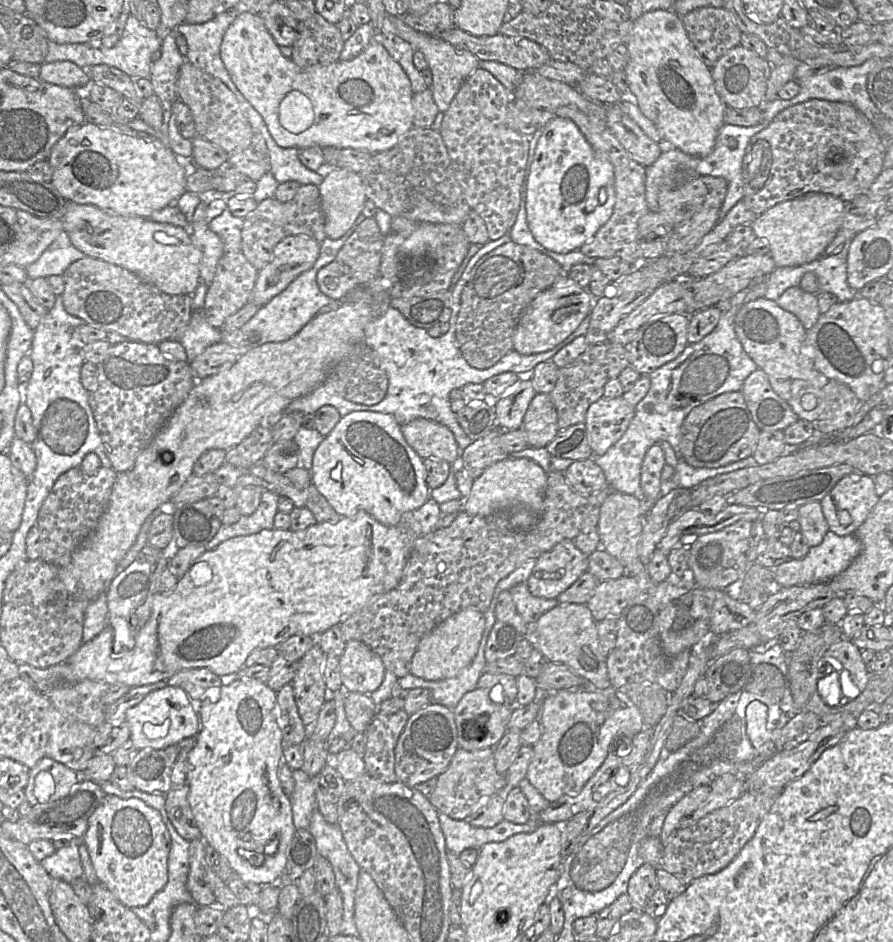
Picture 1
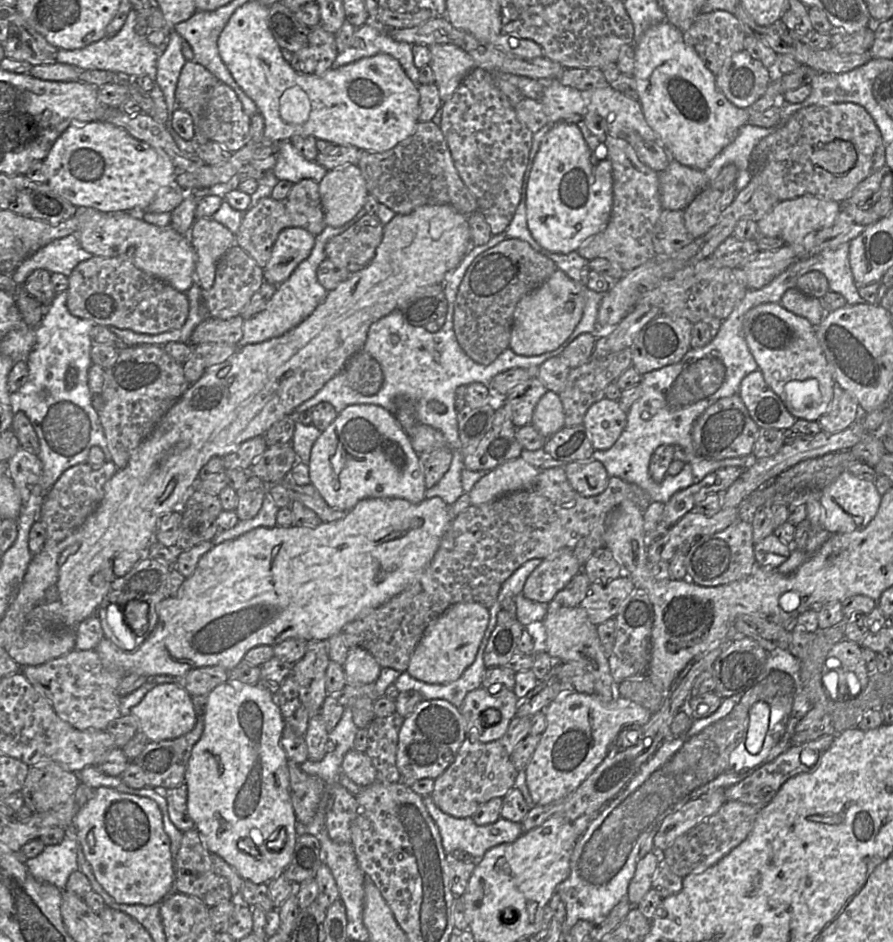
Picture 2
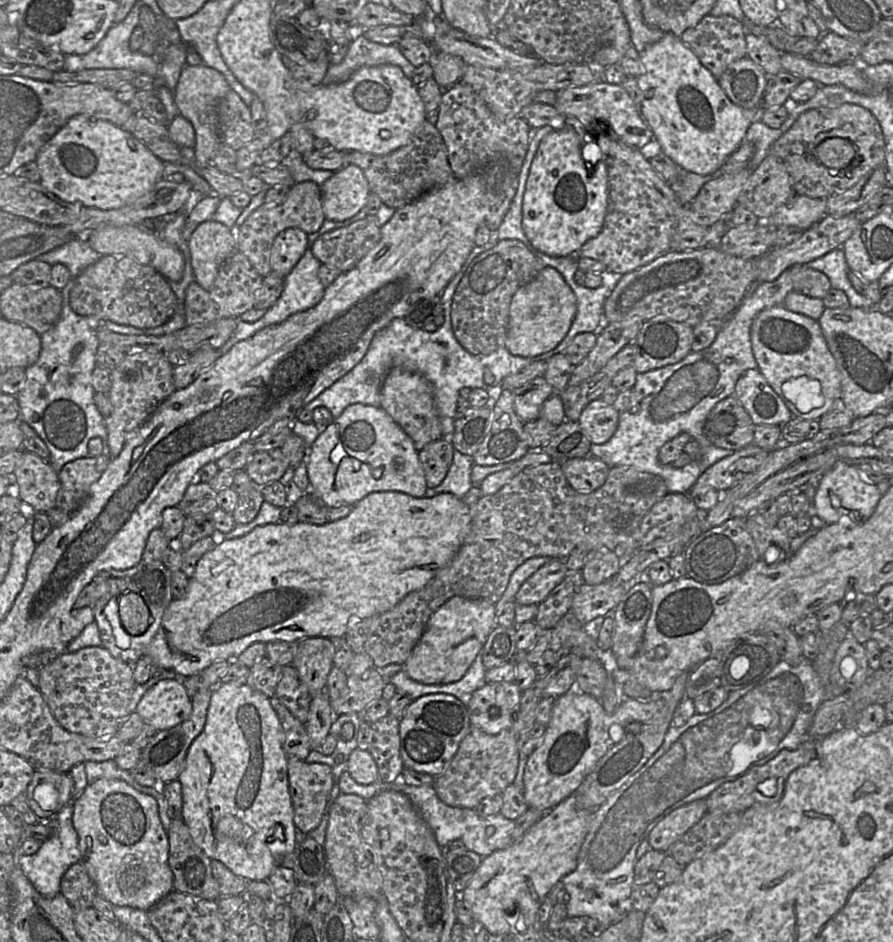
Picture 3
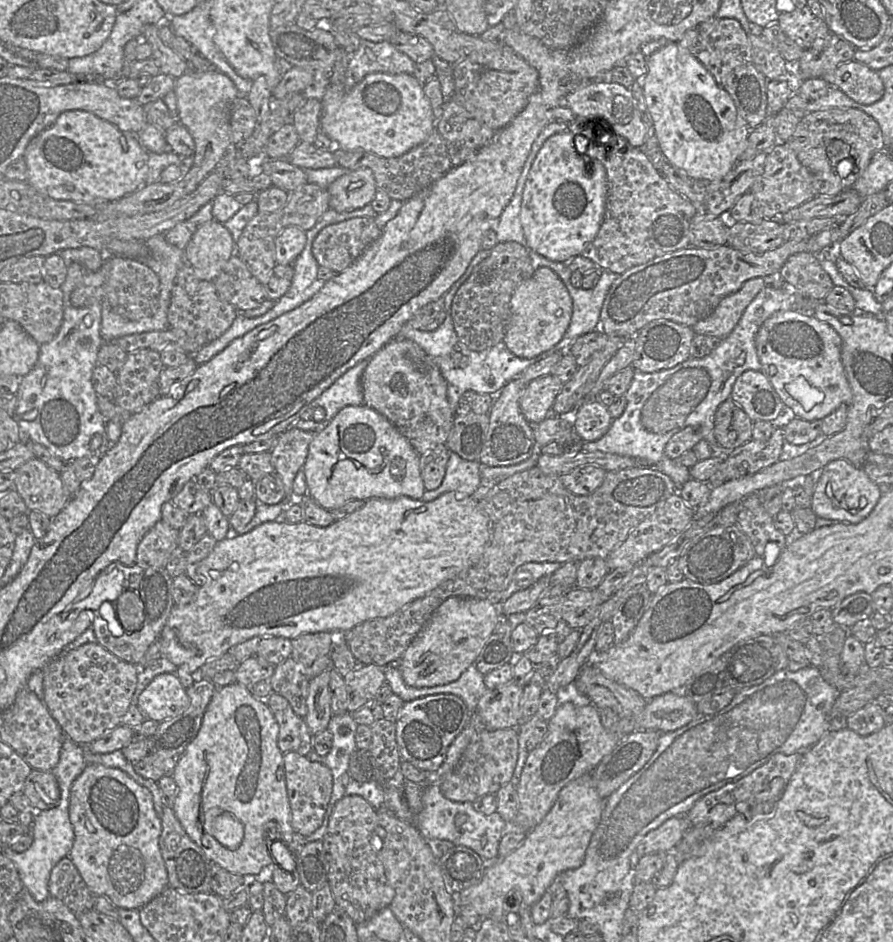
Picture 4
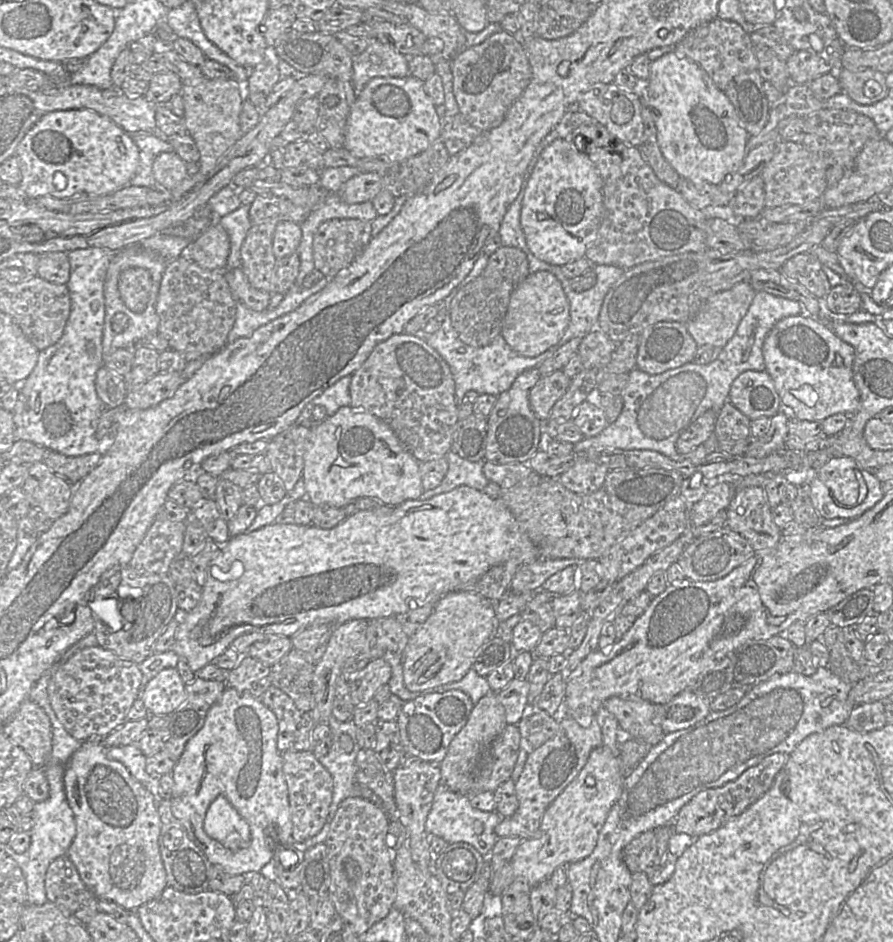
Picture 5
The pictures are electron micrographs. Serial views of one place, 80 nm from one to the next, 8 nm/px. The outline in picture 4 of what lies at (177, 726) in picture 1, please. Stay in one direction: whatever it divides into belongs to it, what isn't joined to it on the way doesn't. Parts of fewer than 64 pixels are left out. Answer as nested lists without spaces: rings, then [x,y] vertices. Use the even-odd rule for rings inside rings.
[[[162,673],[143,690],[137,706],[147,719],[161,723],[183,713],[189,706],[189,698],[175,673]]]

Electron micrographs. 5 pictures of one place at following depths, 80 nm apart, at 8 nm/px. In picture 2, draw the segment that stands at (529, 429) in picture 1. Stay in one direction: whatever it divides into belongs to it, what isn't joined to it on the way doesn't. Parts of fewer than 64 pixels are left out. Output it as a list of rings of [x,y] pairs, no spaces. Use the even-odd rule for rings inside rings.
[[[547,391],[538,401],[531,424],[544,437],[550,438],[565,426],[564,409],[559,395]]]

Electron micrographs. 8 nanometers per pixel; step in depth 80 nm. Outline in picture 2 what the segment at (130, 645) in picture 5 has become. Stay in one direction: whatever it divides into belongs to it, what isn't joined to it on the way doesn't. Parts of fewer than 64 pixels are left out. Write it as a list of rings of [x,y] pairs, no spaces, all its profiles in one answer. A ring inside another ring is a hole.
[[[143,556],[140,561],[137,562],[135,566],[126,575],[114,580],[108,594],[97,609],[97,615],[99,616],[101,621],[104,637],[110,639],[112,643],[114,643],[114,645],[121,648],[120,645],[112,639],[112,637],[114,637],[114,632],[107,623],[107,609],[110,604],[116,604],[118,608],[121,608],[123,613],[124,606],[131,600],[145,601],[149,605],[149,626],[143,636],[136,637],[137,647],[139,647],[149,637],[158,622],[156,606],[162,600],[168,597],[168,578],[171,567],[172,566],[159,560],[152,559],[149,556]]]

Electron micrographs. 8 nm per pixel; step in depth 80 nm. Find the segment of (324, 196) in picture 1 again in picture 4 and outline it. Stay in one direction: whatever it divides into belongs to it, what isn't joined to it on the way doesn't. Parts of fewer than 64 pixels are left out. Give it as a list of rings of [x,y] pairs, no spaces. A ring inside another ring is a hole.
[[[360,168],[337,178],[327,191],[329,208],[337,212],[348,212],[371,204],[377,186],[373,172],[368,168]]]

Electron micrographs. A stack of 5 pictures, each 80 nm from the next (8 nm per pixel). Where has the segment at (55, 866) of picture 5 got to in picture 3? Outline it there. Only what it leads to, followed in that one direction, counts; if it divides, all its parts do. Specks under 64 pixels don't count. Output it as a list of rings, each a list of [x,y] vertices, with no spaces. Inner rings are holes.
[[[81,862],[71,865],[61,879],[60,893],[74,909],[91,908],[96,888]]]

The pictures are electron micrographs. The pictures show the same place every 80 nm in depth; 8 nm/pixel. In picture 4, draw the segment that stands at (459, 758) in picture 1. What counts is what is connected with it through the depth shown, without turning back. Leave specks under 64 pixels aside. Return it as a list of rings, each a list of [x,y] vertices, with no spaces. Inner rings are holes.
[[[518,728],[478,731],[463,751],[455,768],[450,773],[439,775],[442,795],[454,802],[473,803],[487,794],[496,794],[511,781],[518,759],[518,739]]]

